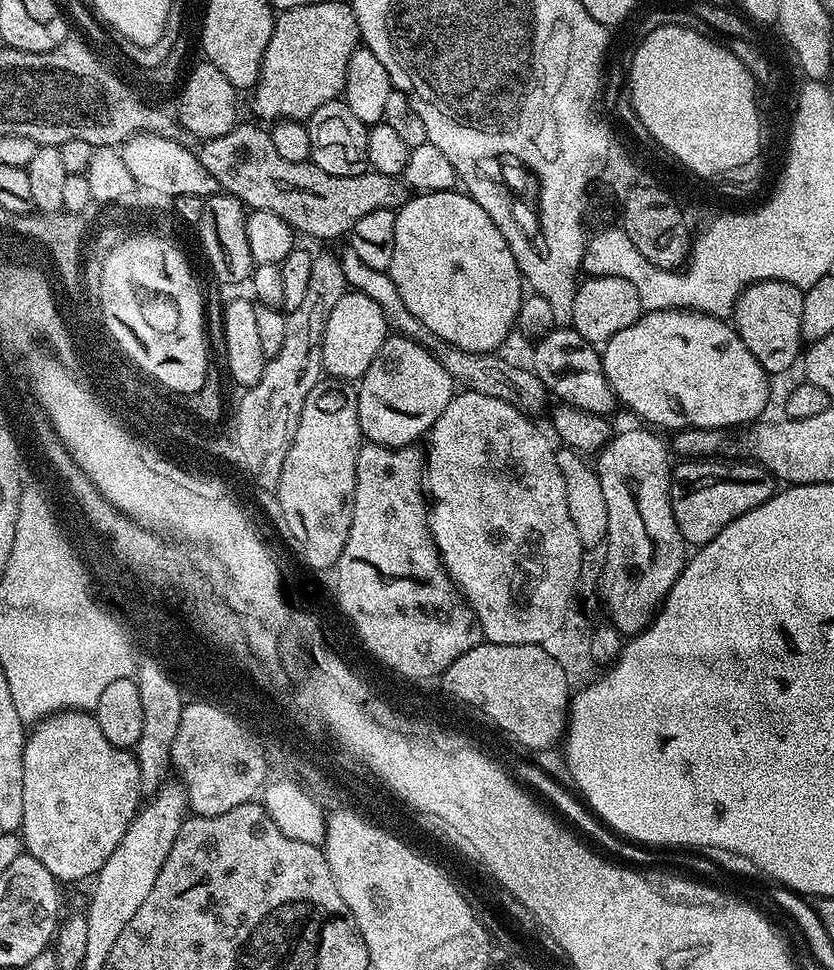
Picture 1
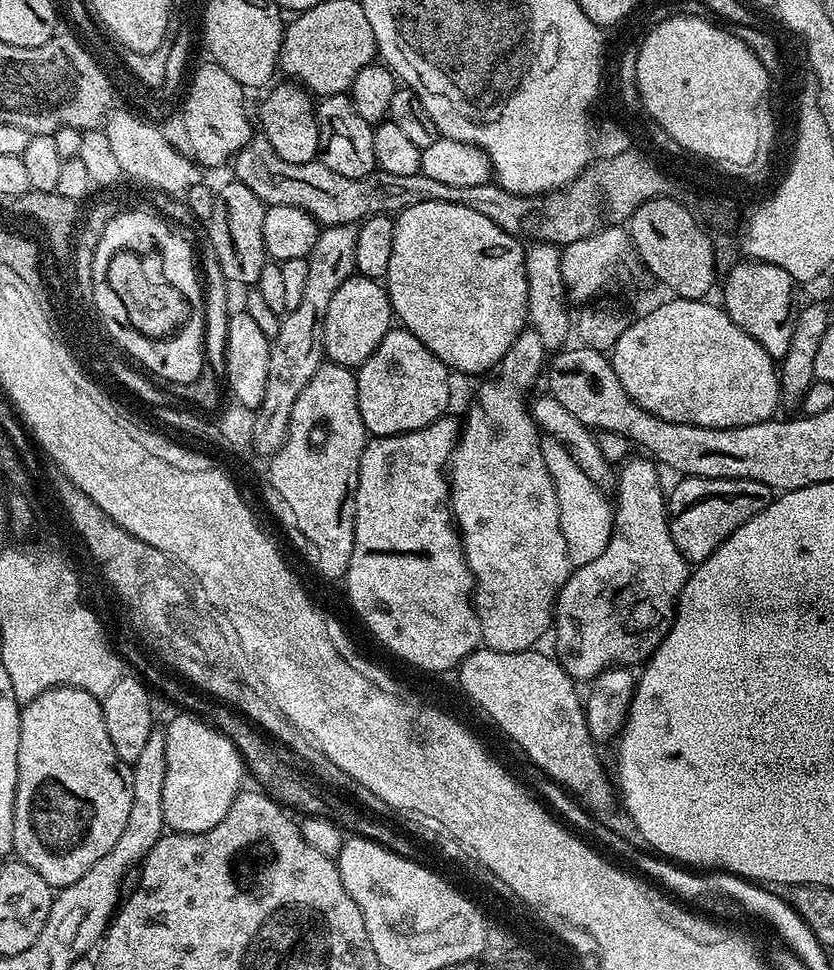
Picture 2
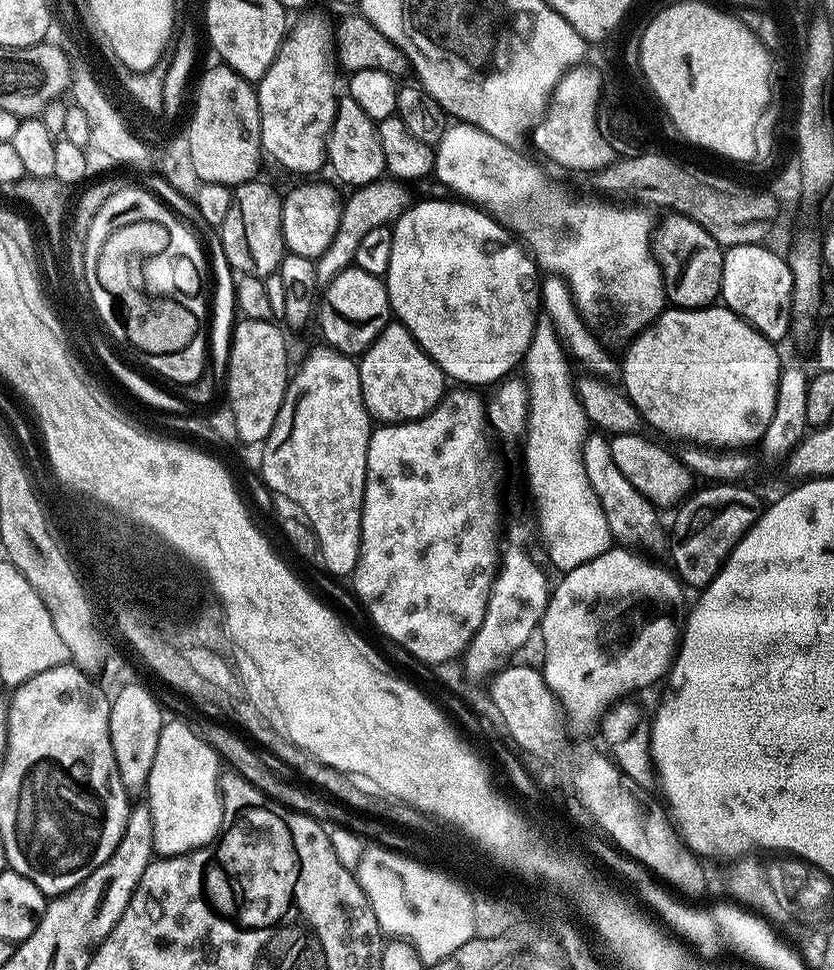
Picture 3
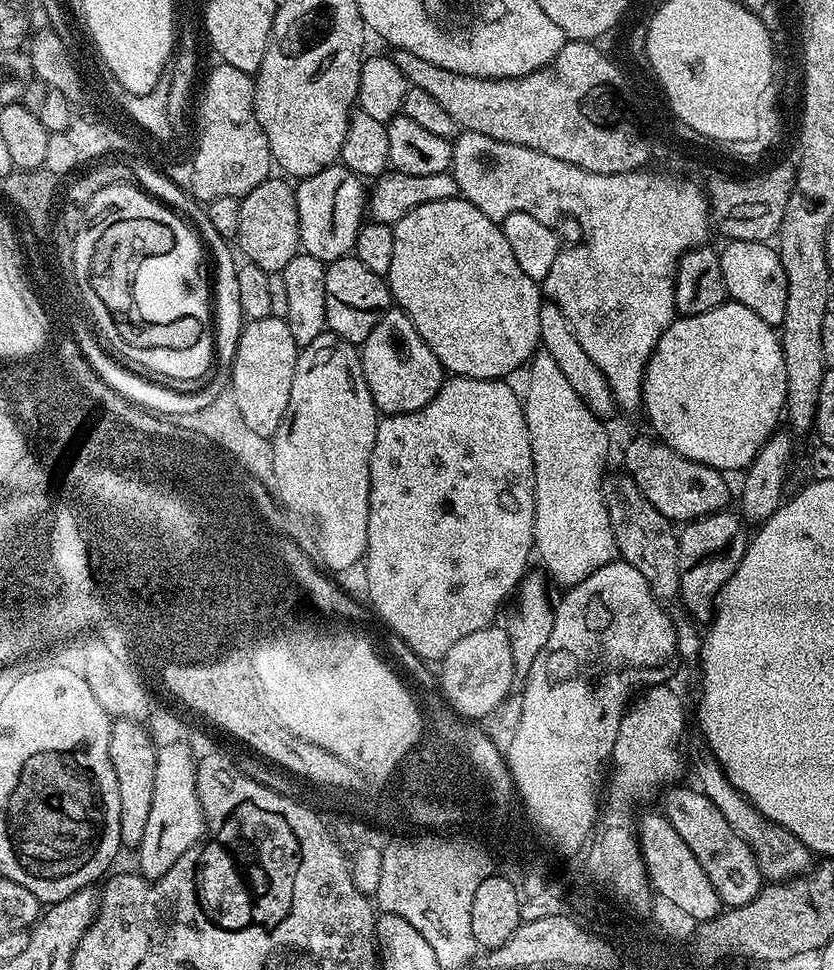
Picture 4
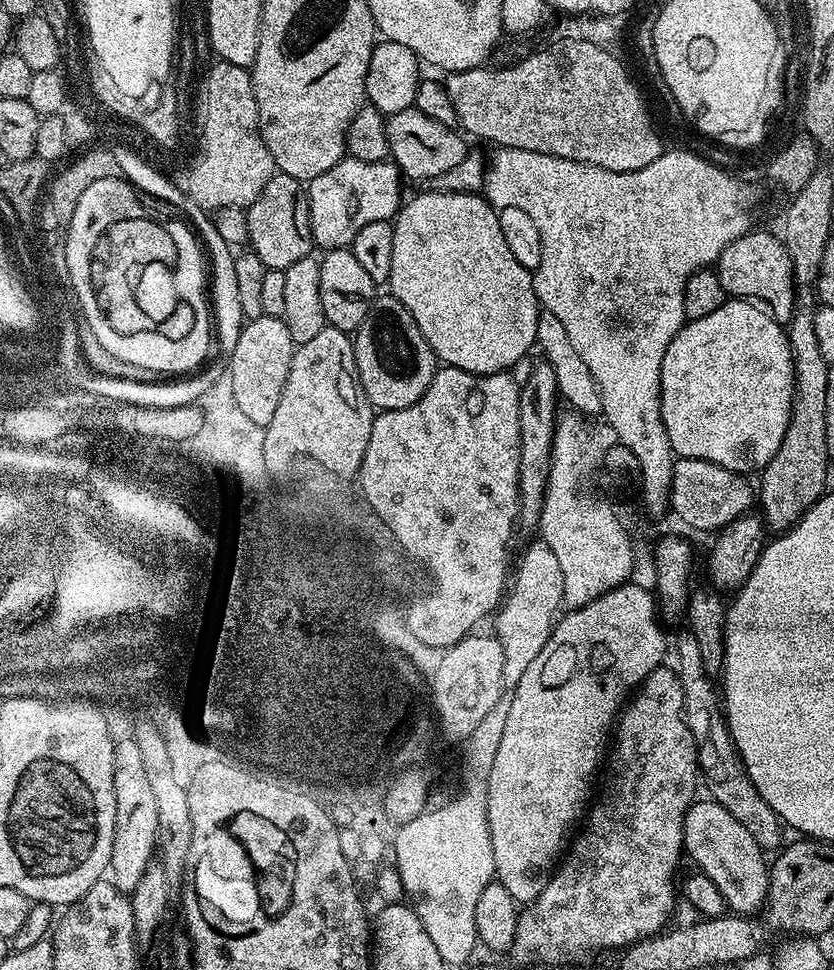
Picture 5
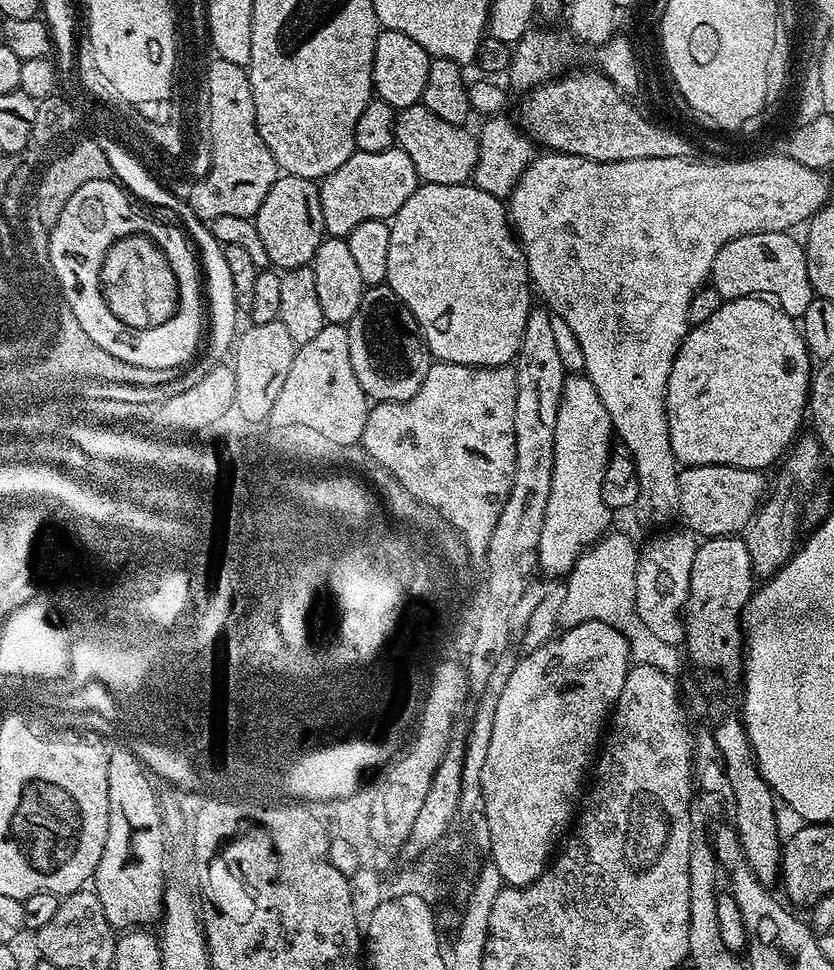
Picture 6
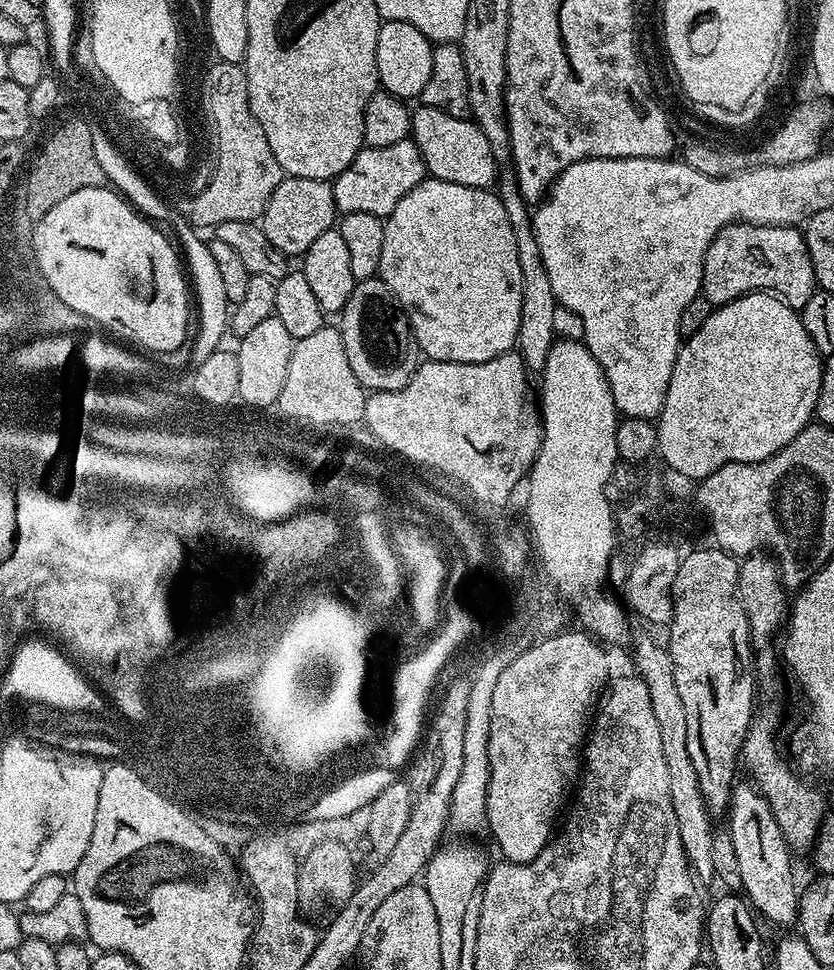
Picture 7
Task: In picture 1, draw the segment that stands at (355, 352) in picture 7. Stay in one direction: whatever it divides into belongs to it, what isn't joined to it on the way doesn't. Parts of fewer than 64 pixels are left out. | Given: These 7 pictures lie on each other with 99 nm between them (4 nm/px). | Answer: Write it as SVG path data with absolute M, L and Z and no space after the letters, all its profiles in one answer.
M399 334L389 335L384 341L382 350L370 362L370 370L360 377L356 388L358 398L358 422L360 423L361 437L367 443L381 444L387 448L407 448L417 443L416 439L427 437L431 433L434 422L446 410L454 395L454 381L452 376L417 340Z

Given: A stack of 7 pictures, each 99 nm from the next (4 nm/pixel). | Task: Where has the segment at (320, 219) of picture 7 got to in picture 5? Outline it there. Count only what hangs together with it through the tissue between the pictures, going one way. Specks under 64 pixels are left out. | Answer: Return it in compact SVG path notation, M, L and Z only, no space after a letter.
M277 171L275 176L266 182L262 194L254 198L252 205L246 210L250 234L248 244L258 258L270 268L289 268L298 262L298 258L313 255L312 231L310 230L310 206L305 185L298 178L290 178L290 174Z

